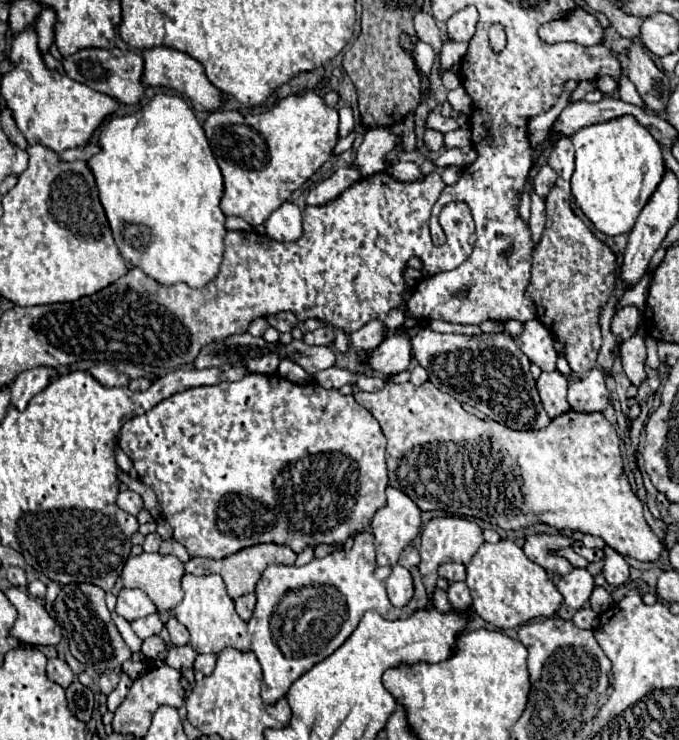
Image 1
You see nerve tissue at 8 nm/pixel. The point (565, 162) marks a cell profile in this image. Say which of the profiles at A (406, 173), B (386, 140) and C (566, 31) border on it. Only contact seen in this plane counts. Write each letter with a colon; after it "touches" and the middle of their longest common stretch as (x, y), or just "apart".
A: apart
B: apart
C: apart

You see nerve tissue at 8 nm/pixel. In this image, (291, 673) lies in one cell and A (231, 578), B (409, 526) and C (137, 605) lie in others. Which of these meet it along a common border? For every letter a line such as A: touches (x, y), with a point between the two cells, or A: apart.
A: touches (266, 568)
B: touches (375, 552)
C: apart

